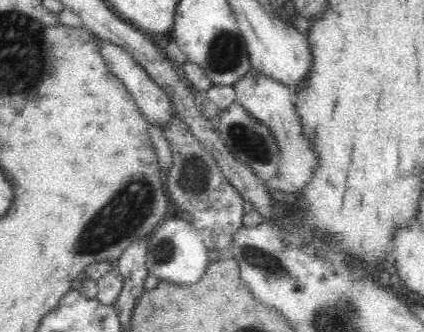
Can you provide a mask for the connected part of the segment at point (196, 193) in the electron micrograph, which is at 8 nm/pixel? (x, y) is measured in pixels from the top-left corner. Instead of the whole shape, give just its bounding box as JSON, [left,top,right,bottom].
[159,114,245,259]

